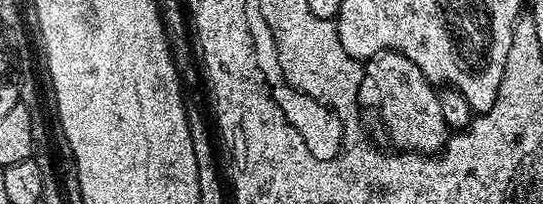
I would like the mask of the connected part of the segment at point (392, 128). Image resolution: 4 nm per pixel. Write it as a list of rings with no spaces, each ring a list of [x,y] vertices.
[[[385,50],[365,59],[358,101],[363,107],[375,106],[378,109],[399,151],[434,156],[446,145],[448,127],[444,112],[440,112],[438,90],[433,82],[427,80],[424,72],[420,72],[420,68],[408,60],[408,56],[395,50]]]

